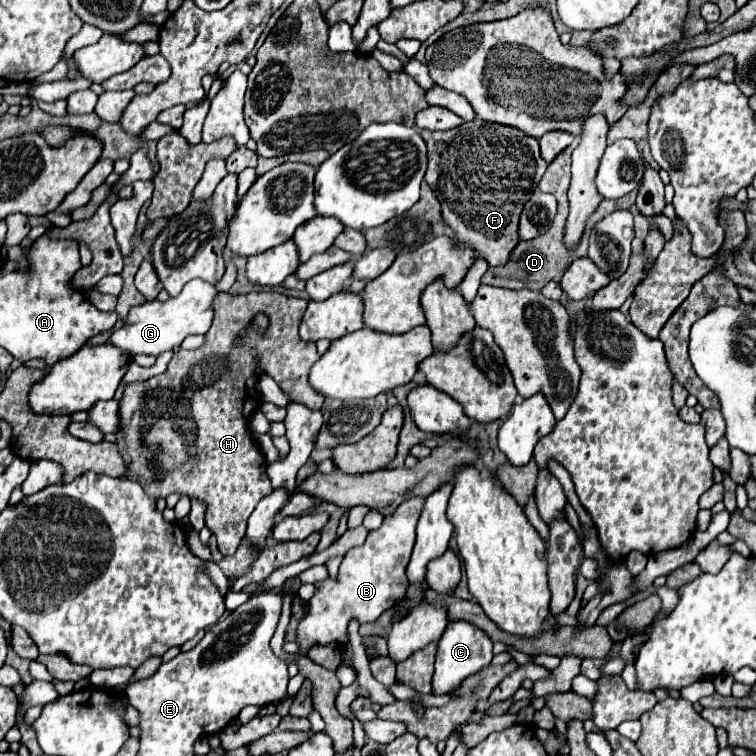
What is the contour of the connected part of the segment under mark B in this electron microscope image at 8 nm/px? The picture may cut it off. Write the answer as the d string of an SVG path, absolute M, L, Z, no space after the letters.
M418 496L400 504L394 516L386 516L382 526L378 530L372 530L362 546L352 548L344 556L338 572L338 582L326 578L316 584L318 592L308 602L308 616L298 624L298 644L302 646L302 654L306 654L312 644L344 644L350 618L372 622L406 594L406 566L414 548L416 524L422 508L424 498Z

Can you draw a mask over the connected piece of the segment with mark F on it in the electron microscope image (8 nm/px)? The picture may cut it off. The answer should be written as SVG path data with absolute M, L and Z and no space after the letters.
M476 120L444 132L420 130L420 136L428 146L428 170L424 180L442 204L444 224L490 266L506 264L520 240L520 212L548 166L540 156L538 140L506 124L480 122L476 126Z

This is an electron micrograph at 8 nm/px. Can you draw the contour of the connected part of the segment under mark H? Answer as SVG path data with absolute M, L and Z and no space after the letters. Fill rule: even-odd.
M220 292L220 294L216 294L216 300L214 300L212 306L214 308L214 319L208 331L208 340L206 340L200 348L196 348L196 350L178 350L178 352L174 354L174 358L170 360L168 370L166 370L164 374L154 376L154 378L150 378L150 380L146 380L146 382L132 382L132 384L126 384L126 386L124 386L124 394L122 394L122 398L120 398L120 428L118 428L118 432L116 432L116 446L118 446L118 452L120 452L122 458L124 458L124 464L126 464L126 478L128 478L128 480L138 480L140 474L146 476L146 490L144 490L144 492L148 492L148 496L152 496L152 498L166 498L168 494L178 492L178 494L188 494L188 496L192 496L192 498L198 498L198 500L206 502L206 526L208 526L210 532L218 538L220 552L222 552L222 554L234 554L236 548L238 548L238 544L240 544L240 540L244 538L248 516L252 514L252 510L256 508L256 504L258 504L266 494L272 492L272 482L268 480L268 474L266 474L266 460L264 460L262 452L258 450L256 442L252 440L250 432L246 430L246 422L250 420L252 412L260 406L260 394L258 394L258 390L256 390L258 378L260 378L262 374L272 376L276 384L280 386L293 402L306 404L306 406L312 408L312 410L320 410L320 406L322 406L322 402L324 402L324 396L318 394L318 392L314 392L312 386L308 384L308 372L310 372L312 364L320 358L318 352L316 352L316 344L314 344L314 342L304 342L304 340L300 340L300 336L298 336L298 326L300 326L300 320L302 320L304 312L306 312L306 306L308 306L306 300L302 300L302 298L288 298L288 296L278 294L278 292L250 292L250 294L244 294L244 296L234 296L234 294L228 294L228 292ZM256 312L264 312L264 314L270 318L270 328L266 330L266 334L264 334L264 336L254 334L254 336L250 336L250 338L246 340L246 344L234 344L236 334L238 334L242 328L248 326L248 322L252 320L252 316L254 316Z

